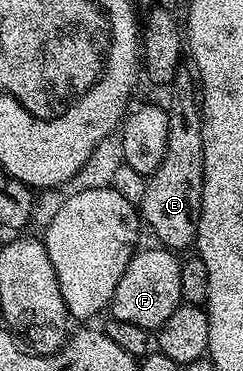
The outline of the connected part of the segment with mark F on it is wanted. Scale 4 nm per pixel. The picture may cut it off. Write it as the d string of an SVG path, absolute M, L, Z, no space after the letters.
M161 245L153 246L147 251L135 250L124 269L124 277L120 277L120 285L116 285L116 293L112 293L108 311L113 318L120 321L129 321L132 325L140 325L140 329L157 332L182 303L180 293L182 265L175 252Z

